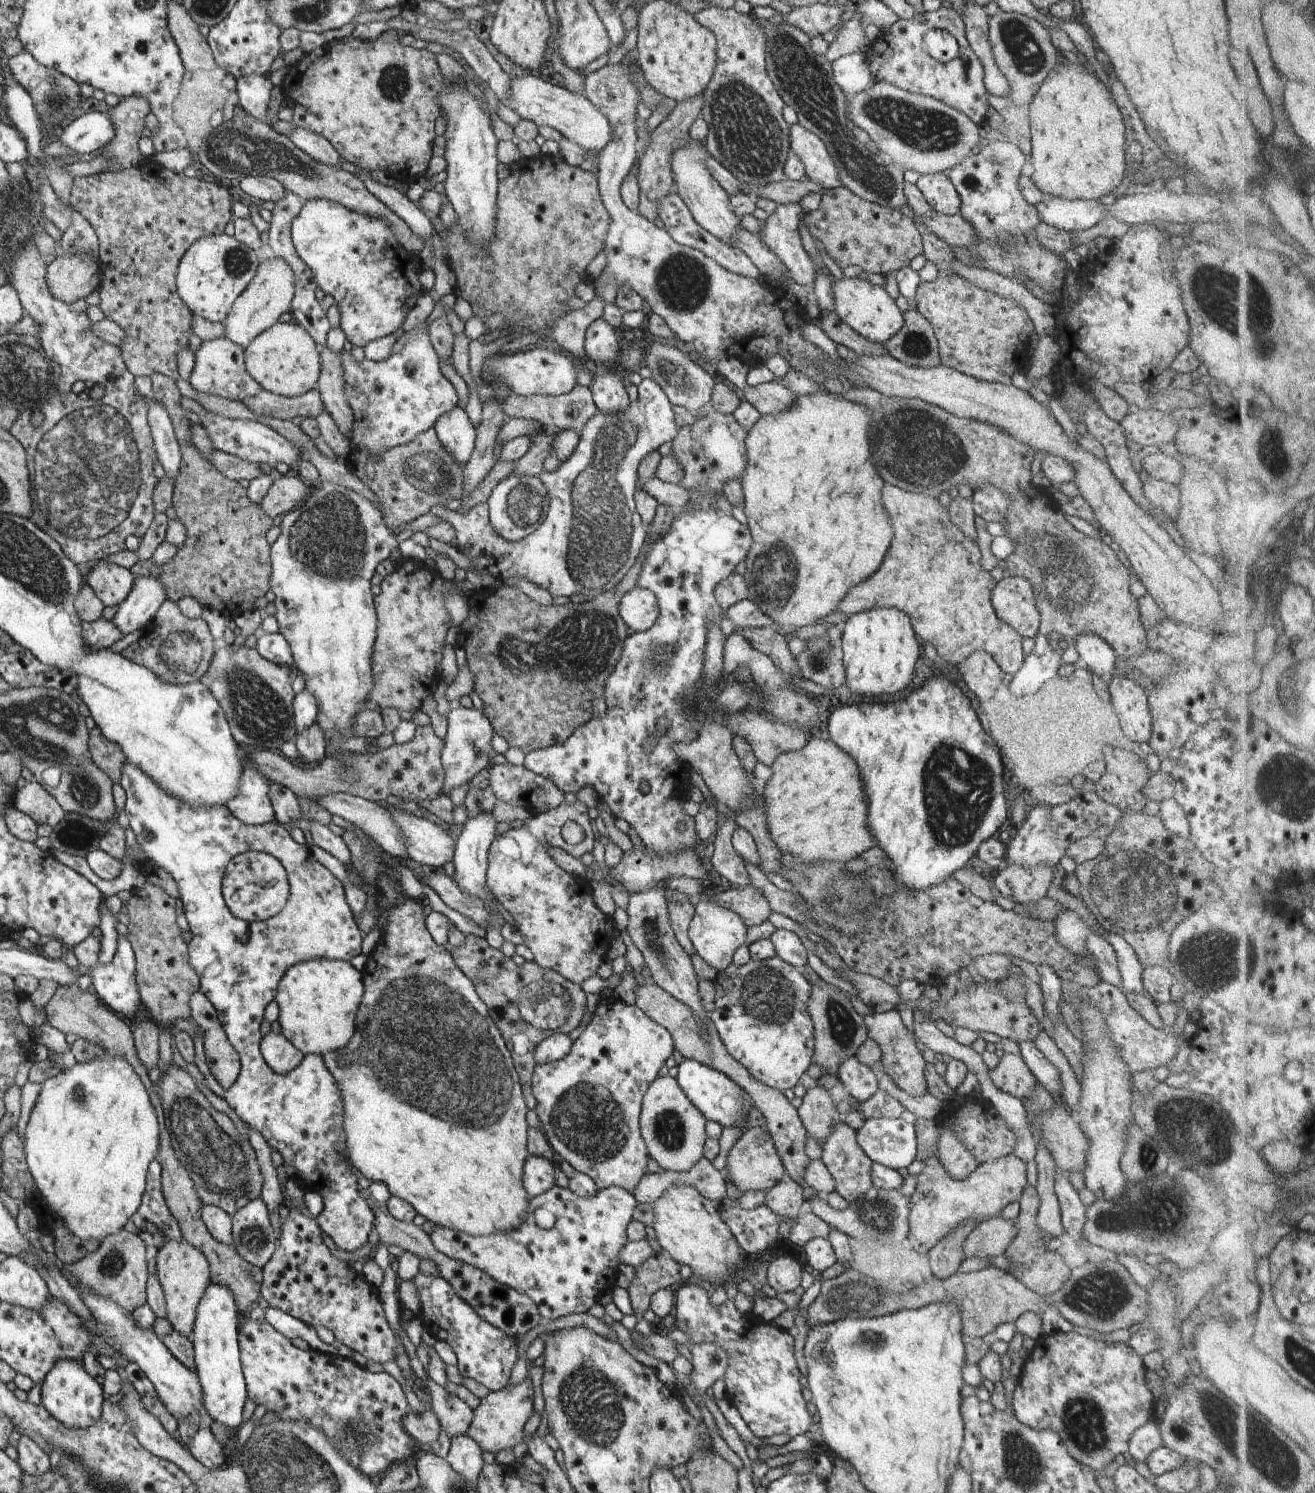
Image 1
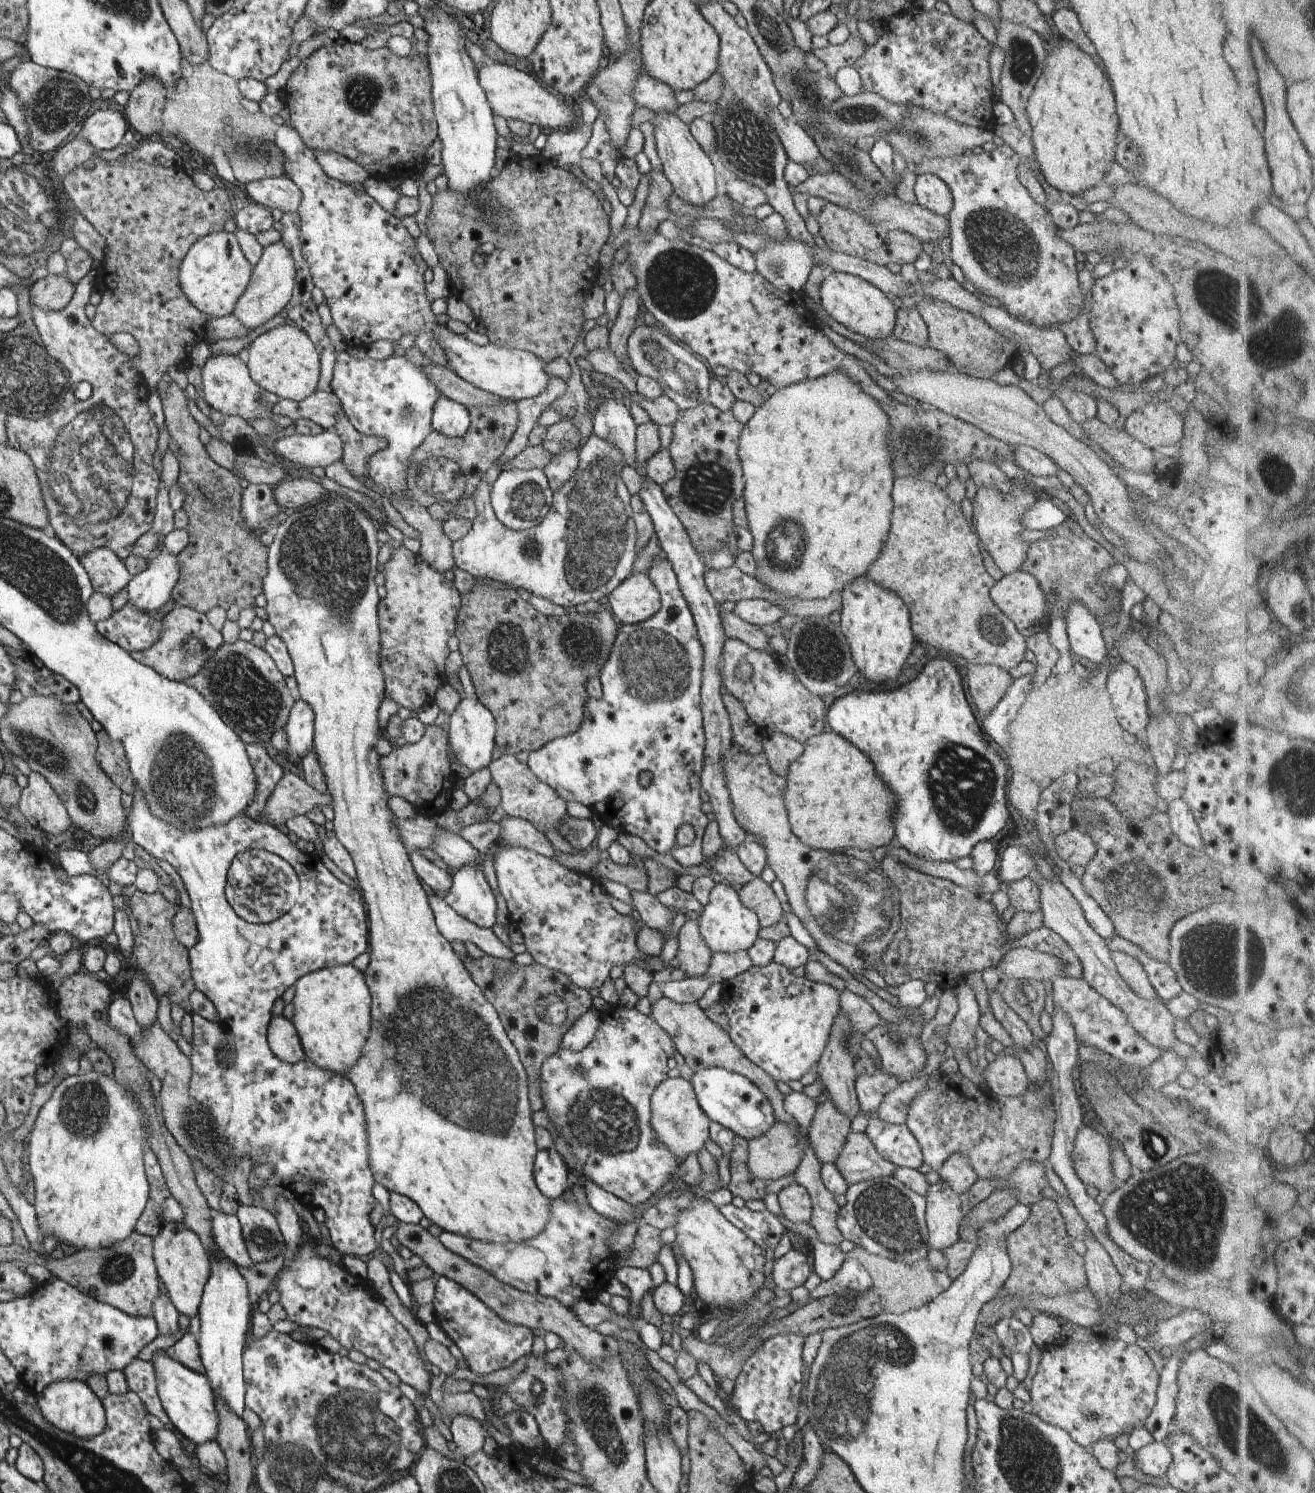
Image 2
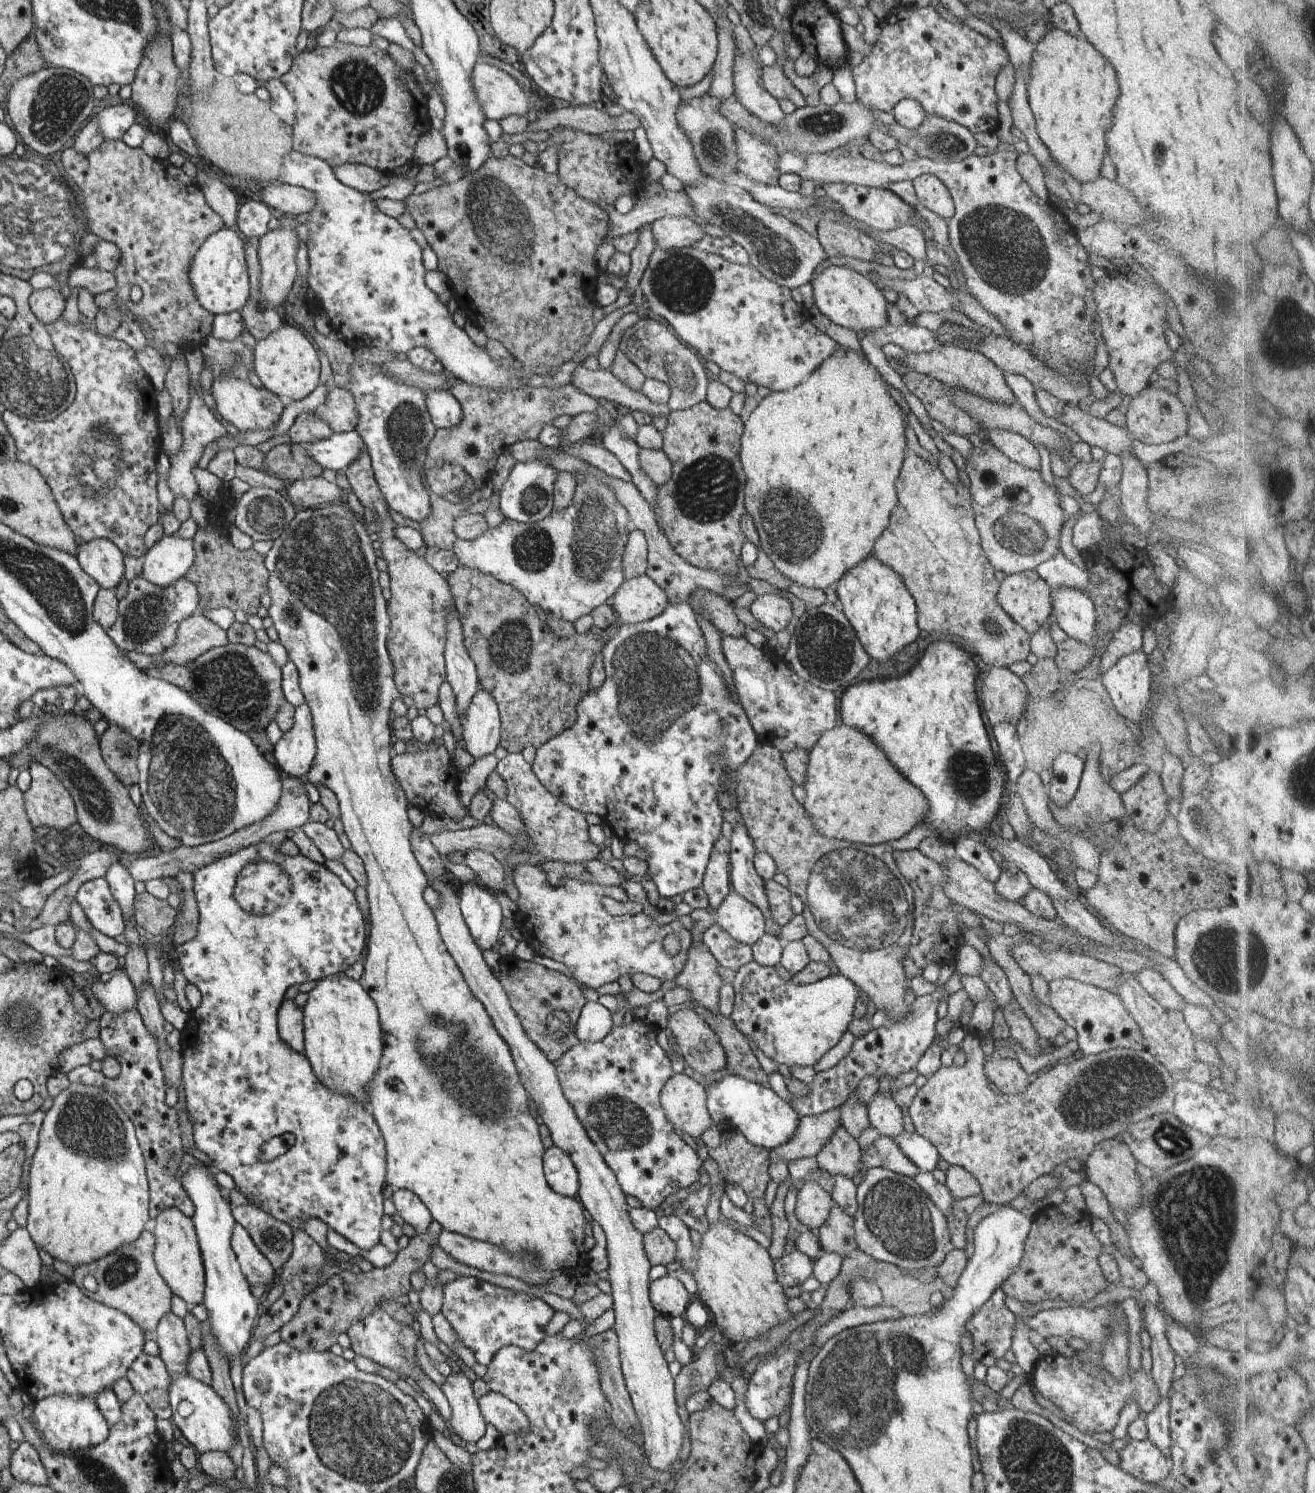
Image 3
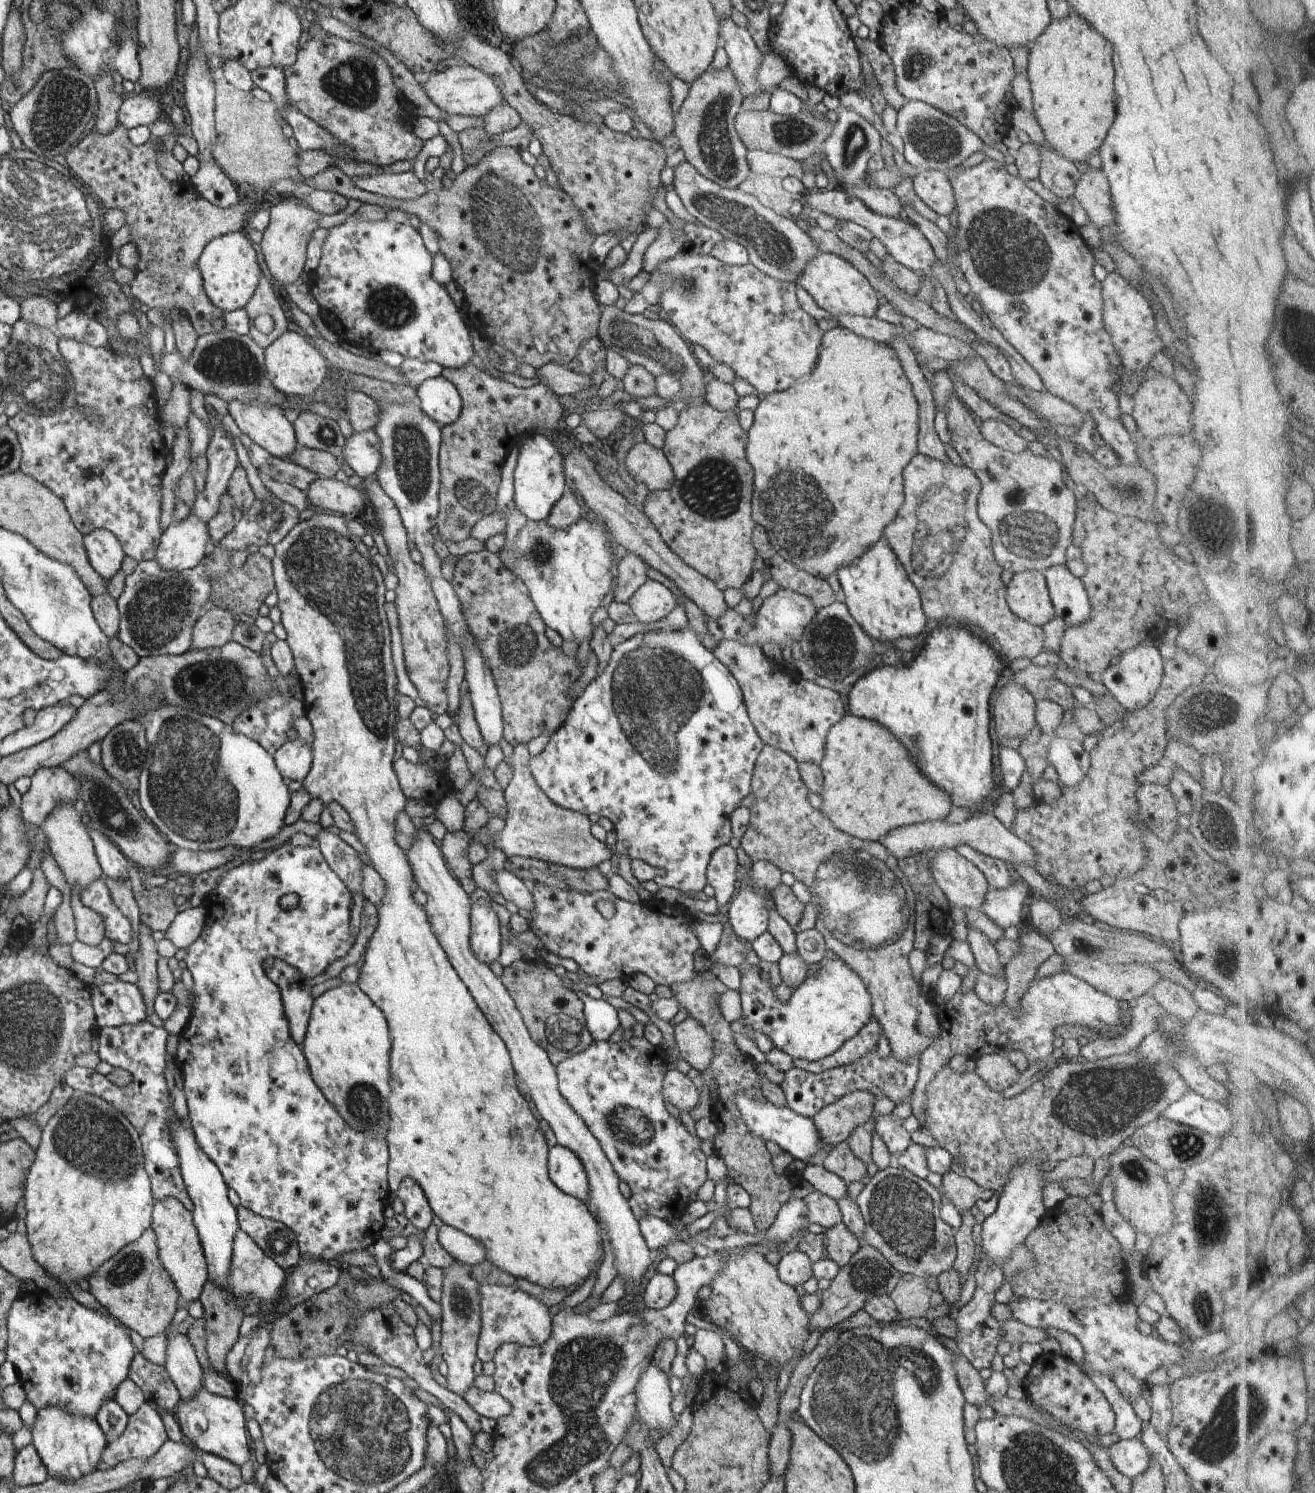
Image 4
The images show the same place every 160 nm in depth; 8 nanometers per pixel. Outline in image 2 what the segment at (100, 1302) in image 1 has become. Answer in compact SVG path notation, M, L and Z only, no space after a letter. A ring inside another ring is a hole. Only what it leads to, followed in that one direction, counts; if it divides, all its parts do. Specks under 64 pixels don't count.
M156 1350L151 1361L158 1379L159 1398L172 1424L196 1446L215 1440L219 1434L219 1414L216 1412L218 1405L207 1376L189 1370L182 1363L168 1358L164 1350Z

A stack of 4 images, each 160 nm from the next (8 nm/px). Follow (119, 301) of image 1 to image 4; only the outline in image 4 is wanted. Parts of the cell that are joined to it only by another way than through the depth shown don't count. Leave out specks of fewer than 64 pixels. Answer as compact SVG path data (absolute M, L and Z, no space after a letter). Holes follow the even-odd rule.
M122 123L107 135L98 131L87 133L82 141L65 154L65 158L74 176L80 176L82 184L89 186L89 191L100 203L102 212L109 208L120 208L126 213L124 225L130 226L131 241L136 243L139 252L139 263L134 269L135 279L129 284L134 304L144 310L156 308L162 312L166 318L165 324L169 326L172 326L171 314L180 311L191 320L198 336L221 331L222 326L225 326L224 312L211 301L204 288L199 258L215 238L247 230L248 216L254 214L259 207L254 204L254 200L238 201L234 206L222 208L201 197L191 183L168 182L158 168L155 150L150 142L134 146L129 139L129 130Z

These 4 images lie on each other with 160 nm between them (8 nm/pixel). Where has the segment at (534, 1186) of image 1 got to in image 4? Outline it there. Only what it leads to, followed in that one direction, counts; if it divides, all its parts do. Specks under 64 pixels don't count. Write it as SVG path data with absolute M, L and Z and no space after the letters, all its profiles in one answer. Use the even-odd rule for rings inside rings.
M556 1145L549 1147L547 1167L551 1181L563 1192L589 1202L589 1182L586 1169L572 1150Z

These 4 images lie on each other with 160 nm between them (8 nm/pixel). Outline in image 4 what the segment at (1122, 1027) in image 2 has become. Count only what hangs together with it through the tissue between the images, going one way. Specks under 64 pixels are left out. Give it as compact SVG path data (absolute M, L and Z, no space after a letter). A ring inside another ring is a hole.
M1070 972L1034 979L1020 998L1018 1010L1012 1010L1004 1001L999 1005L987 1004L975 993L975 988L956 991L944 1002L940 1002L933 991L929 998L936 1006L939 1035L920 1054L919 1077L910 1096L912 1114L919 1120L923 1130L926 1128L925 1092L938 1071L948 1065L953 1056L962 1054L967 1055L969 1060L976 1060L982 1055L1007 1055L1011 1050L1018 1049L1024 1052L1029 1063L1048 1061L1054 1048L1054 1030L1062 1024L1080 1024L1098 1031L1099 1036L1104 1039L1120 1036L1120 1026L1124 1025L1121 1002L1096 990L1091 984Z

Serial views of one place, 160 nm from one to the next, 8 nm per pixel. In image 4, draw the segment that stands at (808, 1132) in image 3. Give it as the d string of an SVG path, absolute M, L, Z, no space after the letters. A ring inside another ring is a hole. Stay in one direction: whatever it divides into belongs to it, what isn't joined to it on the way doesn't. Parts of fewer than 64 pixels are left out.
M854 1091L817 1112L812 1120L823 1144L834 1146L846 1141L857 1126L870 1125L876 1100L871 1092Z

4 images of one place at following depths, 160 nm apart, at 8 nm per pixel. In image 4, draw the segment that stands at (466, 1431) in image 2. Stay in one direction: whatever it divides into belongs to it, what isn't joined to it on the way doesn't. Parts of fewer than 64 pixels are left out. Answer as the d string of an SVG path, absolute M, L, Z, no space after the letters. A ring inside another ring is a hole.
M452 1261L444 1270L443 1287L441 1290L441 1340L440 1349L443 1359L447 1362L446 1380L449 1389L460 1396L475 1381L474 1362L477 1358L477 1342L481 1329L481 1296L479 1282L471 1273L471 1266Z

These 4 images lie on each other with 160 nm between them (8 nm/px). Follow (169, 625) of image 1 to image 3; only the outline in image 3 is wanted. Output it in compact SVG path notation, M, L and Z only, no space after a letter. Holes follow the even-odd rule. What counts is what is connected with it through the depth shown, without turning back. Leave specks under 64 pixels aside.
M196 611L196 614L191 614L180 624L175 644L164 653L150 656L134 651L124 651L124 654L143 671L150 665L163 666L166 662L188 664L210 649L223 647L229 642L225 628L204 617L201 611Z

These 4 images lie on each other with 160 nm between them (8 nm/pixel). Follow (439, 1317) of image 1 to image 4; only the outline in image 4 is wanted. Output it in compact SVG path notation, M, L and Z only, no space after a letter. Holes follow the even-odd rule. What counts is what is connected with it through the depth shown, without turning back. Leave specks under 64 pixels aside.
M483 1284L479 1286L481 1296L481 1329L477 1342L477 1357L482 1362L492 1361L499 1346L516 1343L527 1347L540 1346L552 1332L552 1317L548 1307L533 1295L512 1286Z

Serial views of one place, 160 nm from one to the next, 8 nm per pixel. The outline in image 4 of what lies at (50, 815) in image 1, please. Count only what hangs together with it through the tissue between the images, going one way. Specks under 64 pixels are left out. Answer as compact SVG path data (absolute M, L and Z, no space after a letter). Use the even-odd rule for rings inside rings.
M64 767L43 768L31 776L30 788L21 797L19 808L23 820L40 826L56 806L66 803L79 804L79 780L75 779L73 774Z

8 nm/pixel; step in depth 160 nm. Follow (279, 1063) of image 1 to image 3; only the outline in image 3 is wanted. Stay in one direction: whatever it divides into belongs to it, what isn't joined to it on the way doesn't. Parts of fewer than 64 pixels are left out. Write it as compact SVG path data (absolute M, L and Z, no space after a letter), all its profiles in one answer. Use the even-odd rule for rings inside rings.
M294 999L283 1002L279 1010L279 1030L284 1042L299 1053L304 1053L303 1045L303 1008L296 1005Z

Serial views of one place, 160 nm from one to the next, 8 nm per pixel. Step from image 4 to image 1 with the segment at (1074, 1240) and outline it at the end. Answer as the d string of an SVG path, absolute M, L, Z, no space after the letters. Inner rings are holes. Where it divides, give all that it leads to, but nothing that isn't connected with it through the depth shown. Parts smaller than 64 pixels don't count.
M1026 1186L1022 1192L1022 1206L1019 1219L1015 1220L1018 1234L1009 1243L1004 1256L1011 1263L1008 1272L1020 1282L1023 1282L1034 1294L1041 1294L1046 1297L1062 1288L1062 1285L1070 1278L1071 1268L1068 1268L1064 1258L1055 1251L1048 1248L1044 1241L1044 1234L1040 1232L1036 1224L1036 1212L1038 1212L1039 1197L1032 1186Z

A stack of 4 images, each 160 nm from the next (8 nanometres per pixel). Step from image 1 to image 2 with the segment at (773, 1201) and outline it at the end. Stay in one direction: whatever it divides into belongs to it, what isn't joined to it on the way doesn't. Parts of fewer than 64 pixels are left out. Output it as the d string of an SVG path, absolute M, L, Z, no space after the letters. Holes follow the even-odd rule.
M792 1182L778 1194L780 1208L784 1219L793 1224L811 1221L812 1204L808 1190L800 1184Z

